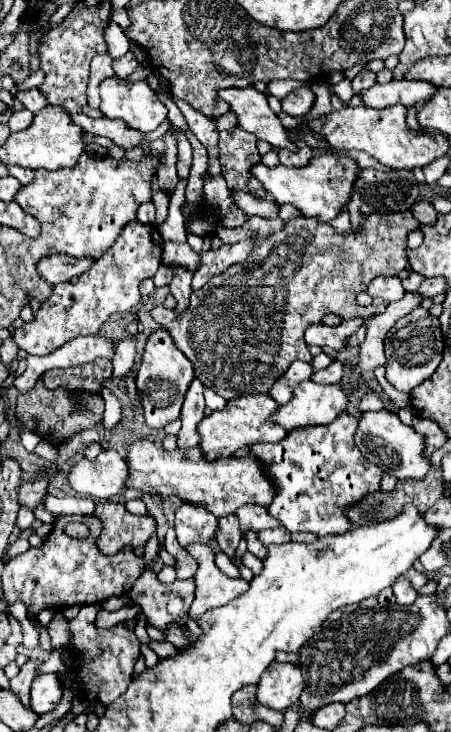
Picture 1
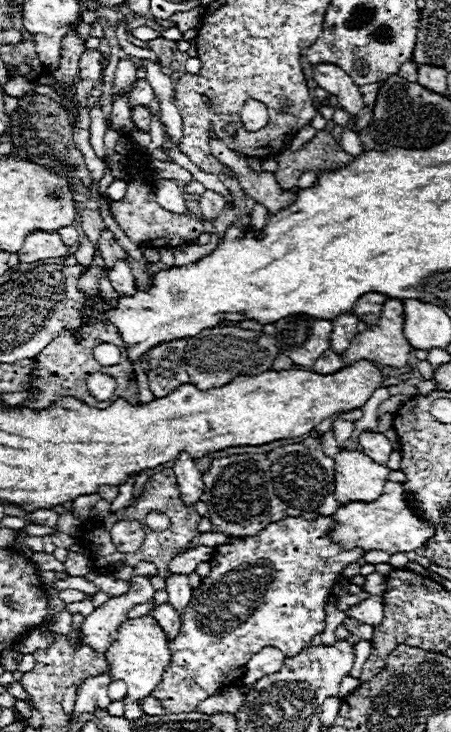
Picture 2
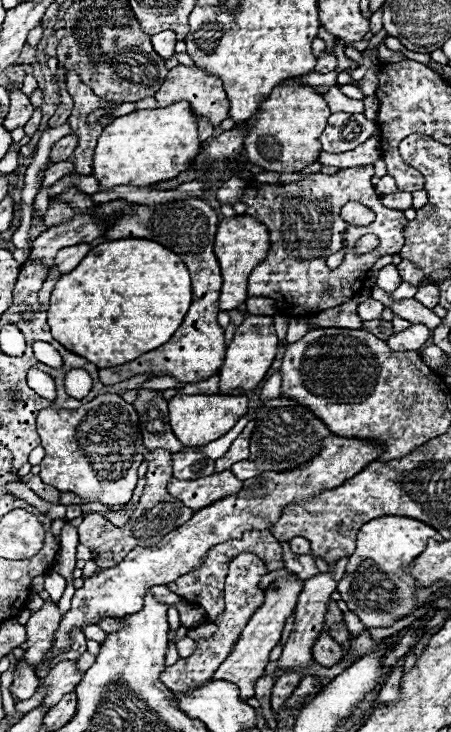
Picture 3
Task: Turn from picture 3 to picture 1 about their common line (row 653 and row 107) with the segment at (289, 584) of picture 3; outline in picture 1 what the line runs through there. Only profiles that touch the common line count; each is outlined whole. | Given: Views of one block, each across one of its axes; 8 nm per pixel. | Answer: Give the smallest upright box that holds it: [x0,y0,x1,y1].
[218,86,296,150]

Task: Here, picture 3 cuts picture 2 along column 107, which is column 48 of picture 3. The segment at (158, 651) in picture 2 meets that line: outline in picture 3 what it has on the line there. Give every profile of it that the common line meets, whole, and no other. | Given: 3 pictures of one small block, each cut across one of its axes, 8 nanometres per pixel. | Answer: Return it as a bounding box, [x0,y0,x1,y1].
[46,436,380,660]

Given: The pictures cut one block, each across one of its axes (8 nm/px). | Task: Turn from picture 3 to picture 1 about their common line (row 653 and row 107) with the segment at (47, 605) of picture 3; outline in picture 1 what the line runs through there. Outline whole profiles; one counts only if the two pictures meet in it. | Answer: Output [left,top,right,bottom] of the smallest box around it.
[16,88,50,114]

